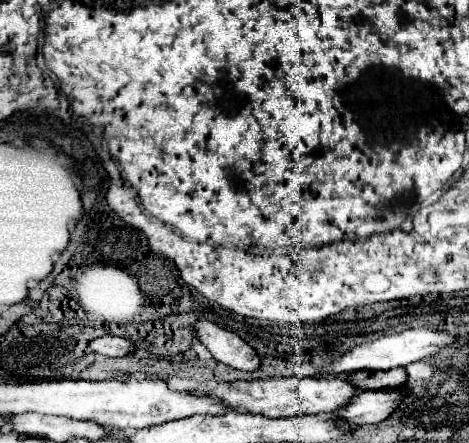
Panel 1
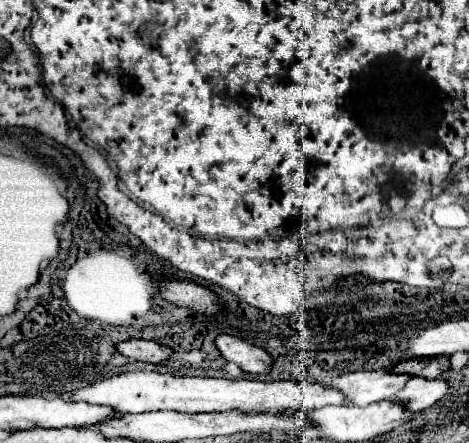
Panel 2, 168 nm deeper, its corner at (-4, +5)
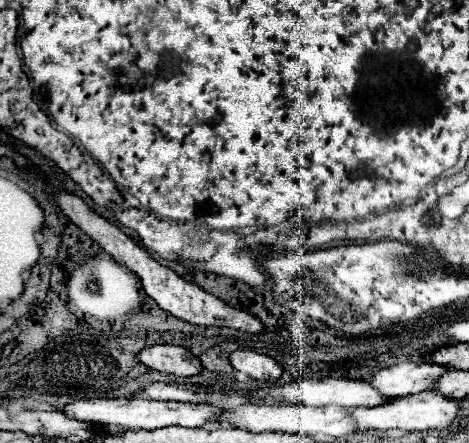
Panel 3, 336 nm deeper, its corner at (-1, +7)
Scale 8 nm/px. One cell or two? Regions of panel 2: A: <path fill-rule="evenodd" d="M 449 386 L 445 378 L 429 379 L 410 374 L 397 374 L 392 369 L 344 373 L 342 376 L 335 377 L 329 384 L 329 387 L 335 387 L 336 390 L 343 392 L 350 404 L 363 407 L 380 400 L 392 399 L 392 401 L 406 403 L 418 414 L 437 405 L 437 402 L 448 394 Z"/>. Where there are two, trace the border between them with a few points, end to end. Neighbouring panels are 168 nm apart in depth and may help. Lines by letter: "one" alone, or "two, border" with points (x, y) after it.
A: two, border (412, 376), (402, 388), (391, 398)

